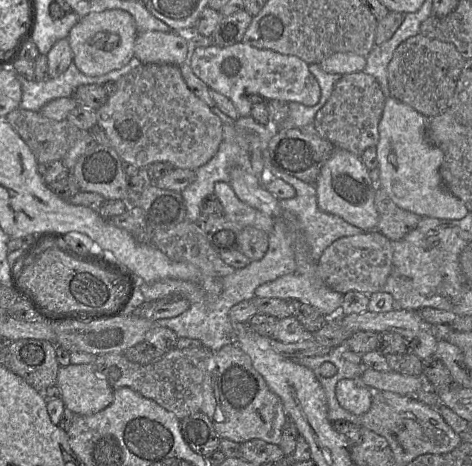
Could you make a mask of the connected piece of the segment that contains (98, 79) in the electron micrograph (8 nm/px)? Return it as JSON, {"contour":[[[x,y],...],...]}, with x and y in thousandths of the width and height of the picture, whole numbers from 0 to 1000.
{"contour":[[[282,122],[269,139],[250,150],[214,163],[182,163],[153,133],[142,150],[123,165],[85,176],[59,174],[36,159],[47,191],[40,232],[83,240],[93,225],[114,212],[150,208],[169,182],[218,182],[227,176],[246,176],[299,137],[297,129]]]}

